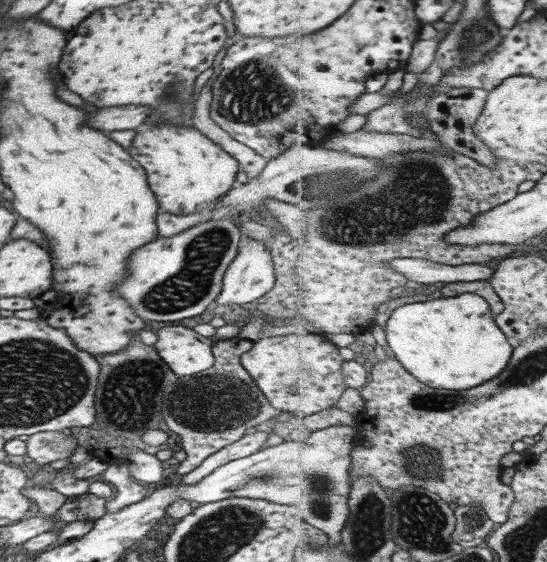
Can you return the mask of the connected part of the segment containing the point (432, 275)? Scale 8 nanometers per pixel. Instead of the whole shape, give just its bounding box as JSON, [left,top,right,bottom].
[391,258,495,286]

